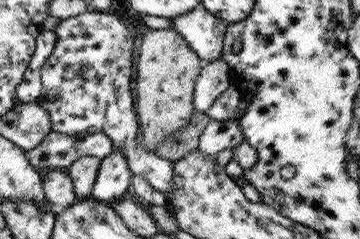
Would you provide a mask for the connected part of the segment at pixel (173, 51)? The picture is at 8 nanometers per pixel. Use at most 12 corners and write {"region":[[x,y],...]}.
{"region":[[173,29],[137,57],[145,150],[191,123],[201,58]]}

